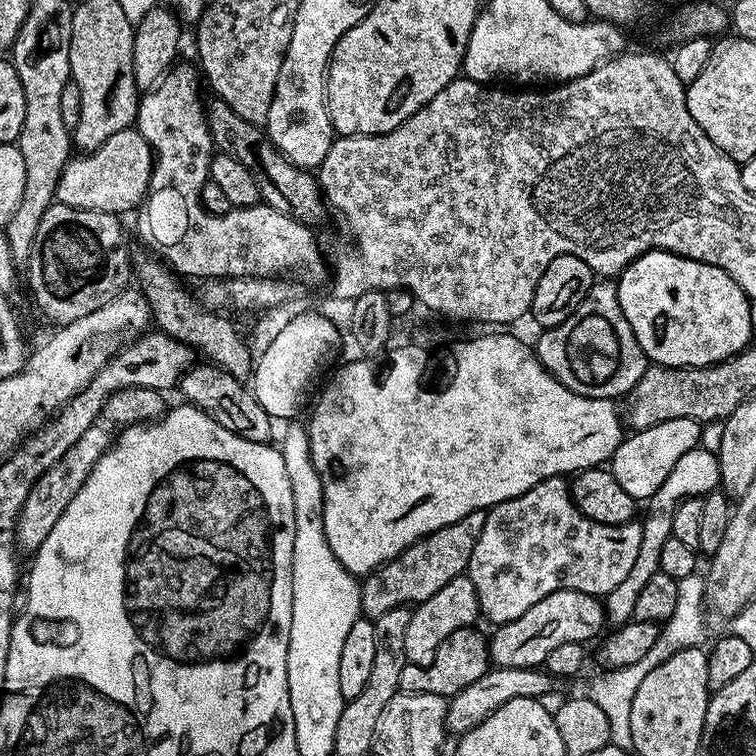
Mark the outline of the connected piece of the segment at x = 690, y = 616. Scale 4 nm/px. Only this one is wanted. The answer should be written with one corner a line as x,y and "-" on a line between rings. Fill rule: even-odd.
703,575
687,576
677,580
678,603
674,605
674,614
660,625
660,633
654,641
653,648
642,658
642,662
634,662
631,666
611,669
608,676
596,676
592,680
592,685
586,689
589,700
598,702
598,707
606,713
606,718
610,722
610,742
619,748
632,748
632,738
630,736
630,710
634,707
634,694
638,694
638,686
642,686
642,681
654,666
662,666
666,658
670,658
678,650
695,648
703,645
704,640
704,620
706,621
706,609
704,607
704,581

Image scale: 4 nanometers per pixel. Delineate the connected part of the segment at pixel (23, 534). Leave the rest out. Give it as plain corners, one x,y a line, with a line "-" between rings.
107,423
92,424
90,430
86,430
86,434
82,434
82,438
78,438
78,442
74,442
74,446
70,446
70,450
66,450
66,454
62,454
62,458
58,458
58,462
54,462
54,466
50,466
42,474
42,478
38,478
38,482
34,482
30,494
26,494
20,517
16,520
16,547
21,553
34,554
40,549
42,542
46,542
46,534
54,530
54,522
62,518
62,510
70,506
70,498
78,494
90,470
94,468
98,458
102,458
102,454
108,451
113,439
113,429

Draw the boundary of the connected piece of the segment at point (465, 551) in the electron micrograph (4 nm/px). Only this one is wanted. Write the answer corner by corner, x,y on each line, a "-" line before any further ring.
487,511
471,512
458,522
450,522
450,526
442,526
442,530
434,530
414,542
402,554
393,560
387,560
381,568
376,568
363,577
360,585
360,610
365,617
375,618
386,614
386,610
394,610
405,606
415,606
426,602
450,578
465,575
470,554
474,554
474,542
478,542
478,534
482,534
482,526
486,526

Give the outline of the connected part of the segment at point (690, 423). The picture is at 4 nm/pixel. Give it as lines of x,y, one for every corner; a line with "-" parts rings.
674,418
670,422
658,422
658,426
650,426
641,432
625,435
620,441
618,450
614,450
610,461
610,471
622,485
626,494
637,498
647,498
666,482
666,474
674,470
674,462
686,454
686,450
697,447
701,443
701,421
690,418

